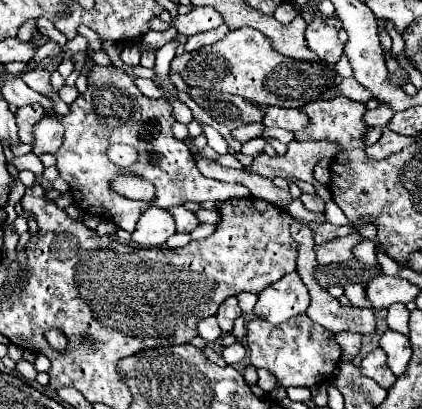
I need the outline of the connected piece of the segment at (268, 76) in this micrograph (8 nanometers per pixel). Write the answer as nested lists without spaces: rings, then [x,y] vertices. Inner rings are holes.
[[[252,27],[234,29],[218,43],[200,47],[192,53],[176,55],[172,59],[172,71],[178,73],[188,87],[198,87],[202,93],[220,91],[252,99],[252,103],[260,105],[294,109],[320,99],[320,95],[324,95],[330,87],[336,89],[342,81],[332,63],[298,61],[284,57],[272,47],[272,41],[264,33]]]

